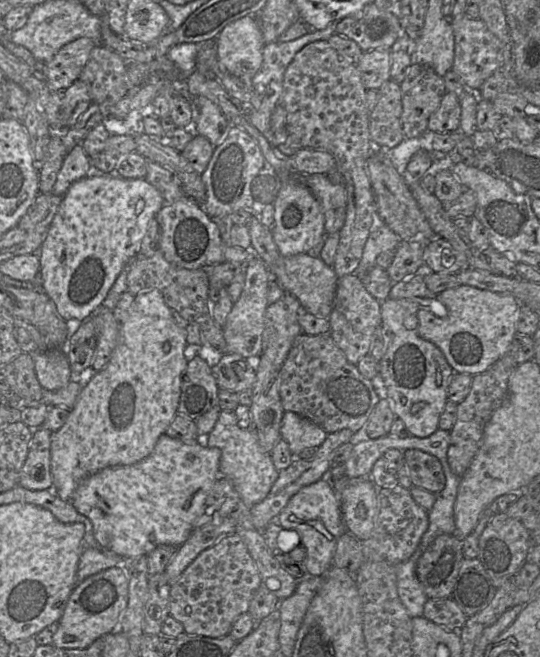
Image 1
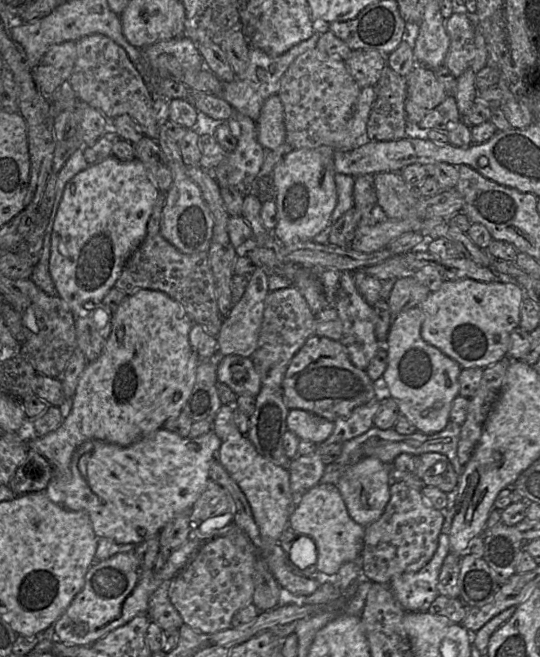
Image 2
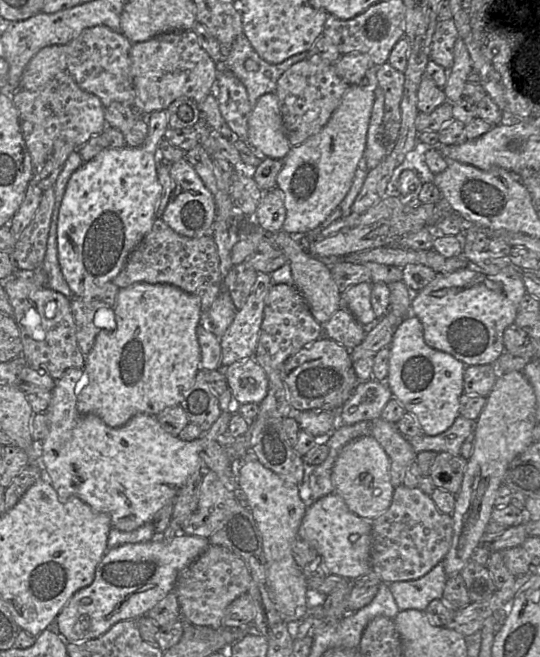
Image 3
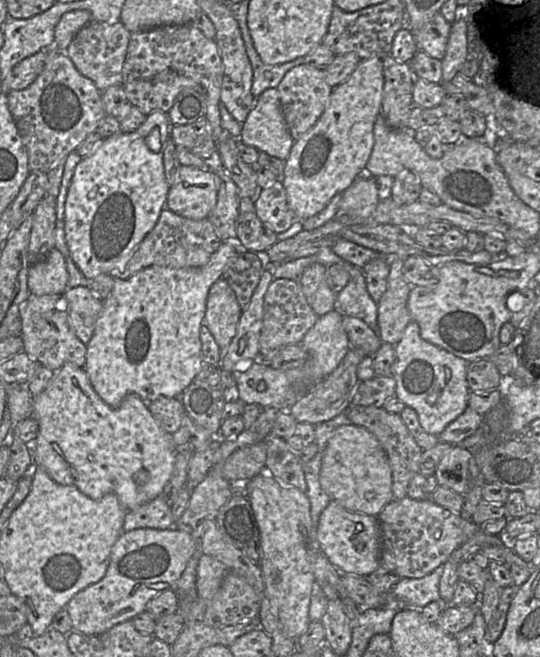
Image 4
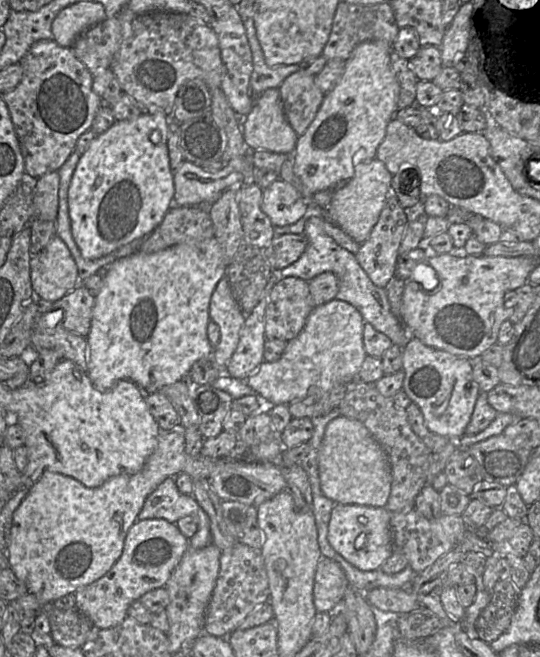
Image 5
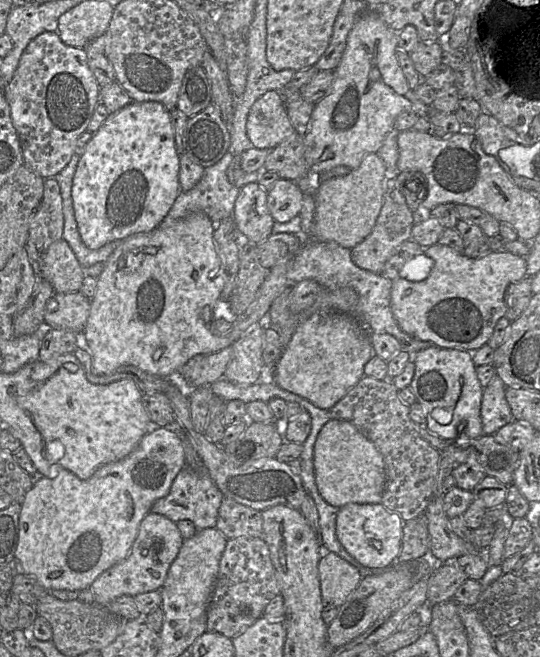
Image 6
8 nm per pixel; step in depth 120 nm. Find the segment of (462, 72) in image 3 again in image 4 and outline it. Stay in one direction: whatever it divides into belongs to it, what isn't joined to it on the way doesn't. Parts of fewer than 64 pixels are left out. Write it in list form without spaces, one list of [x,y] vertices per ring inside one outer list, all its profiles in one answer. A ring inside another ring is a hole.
[[[460,15],[450,26],[445,56],[441,60],[442,81],[448,82],[459,72],[467,58],[467,23]]]

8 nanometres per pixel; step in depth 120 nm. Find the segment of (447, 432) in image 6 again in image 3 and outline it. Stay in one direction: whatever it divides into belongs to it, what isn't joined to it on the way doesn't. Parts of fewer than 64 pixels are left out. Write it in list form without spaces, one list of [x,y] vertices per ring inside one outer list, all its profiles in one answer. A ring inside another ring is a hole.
[[[412,311],[395,330],[389,345],[390,357],[386,384],[407,412],[418,420],[426,435],[438,435],[452,426],[459,414],[459,398],[464,393],[463,381],[466,365],[451,354],[428,346],[423,337],[423,325]]]

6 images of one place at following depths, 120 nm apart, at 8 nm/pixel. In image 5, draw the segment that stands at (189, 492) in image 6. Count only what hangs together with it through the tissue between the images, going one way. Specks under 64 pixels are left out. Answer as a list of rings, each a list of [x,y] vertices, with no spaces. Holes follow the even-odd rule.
[[[175,477],[165,479],[145,500],[138,520],[164,519],[176,523],[185,516],[192,516],[197,522],[197,531],[189,539],[189,547],[202,549],[211,543],[210,520],[193,495],[182,494]]]

